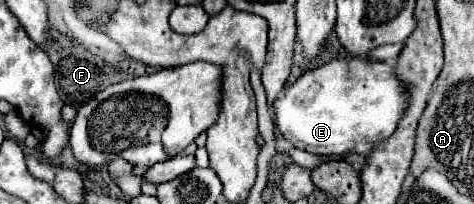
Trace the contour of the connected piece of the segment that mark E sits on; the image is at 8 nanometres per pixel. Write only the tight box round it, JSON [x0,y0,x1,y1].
[274,59,408,155]

